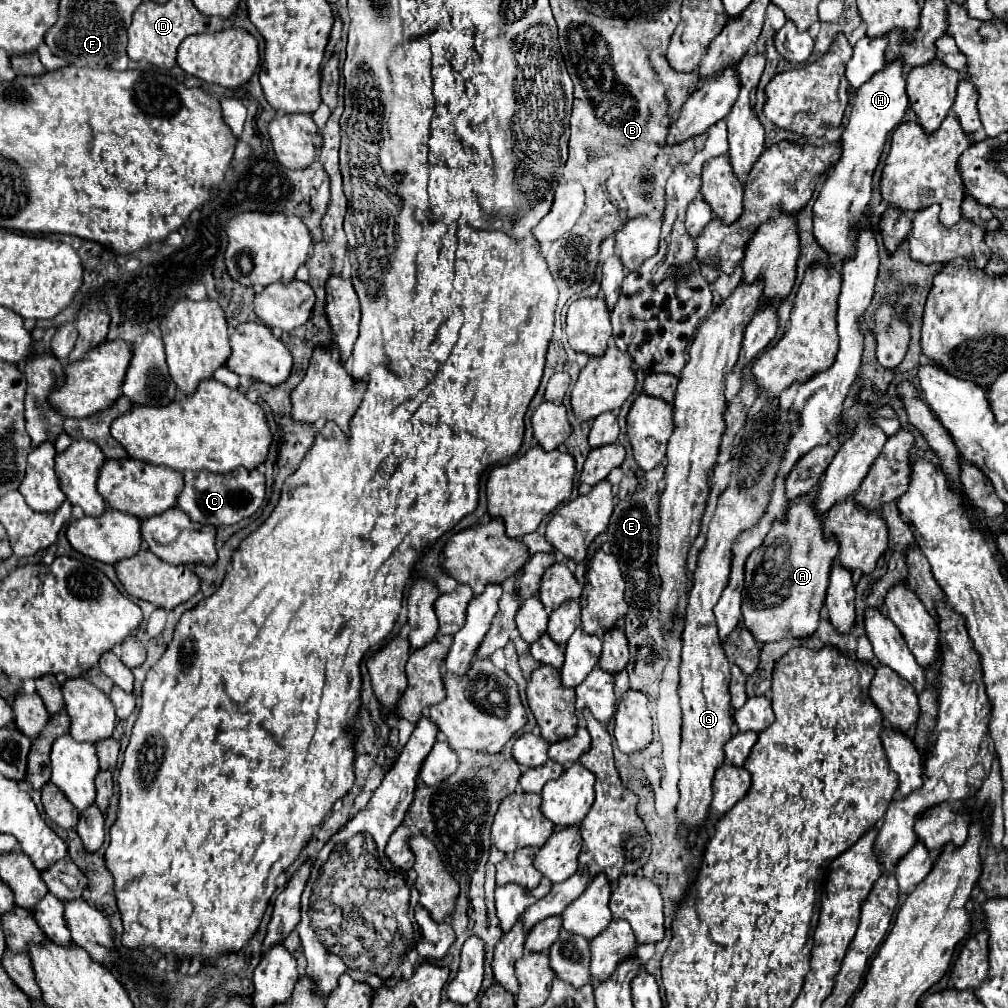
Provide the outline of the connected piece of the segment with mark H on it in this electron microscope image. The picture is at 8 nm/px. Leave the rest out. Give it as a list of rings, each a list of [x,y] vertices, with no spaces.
[[[901,61],[889,63],[883,71],[873,75],[859,91],[857,101],[851,107],[851,115],[841,133],[841,157],[829,171],[821,193],[813,205],[813,235],[819,247],[829,255],[829,263],[843,263],[853,257],[853,239],[857,239],[857,227],[871,199],[871,177],[883,153],[887,135],[901,123],[909,107],[905,93],[905,77]]]

